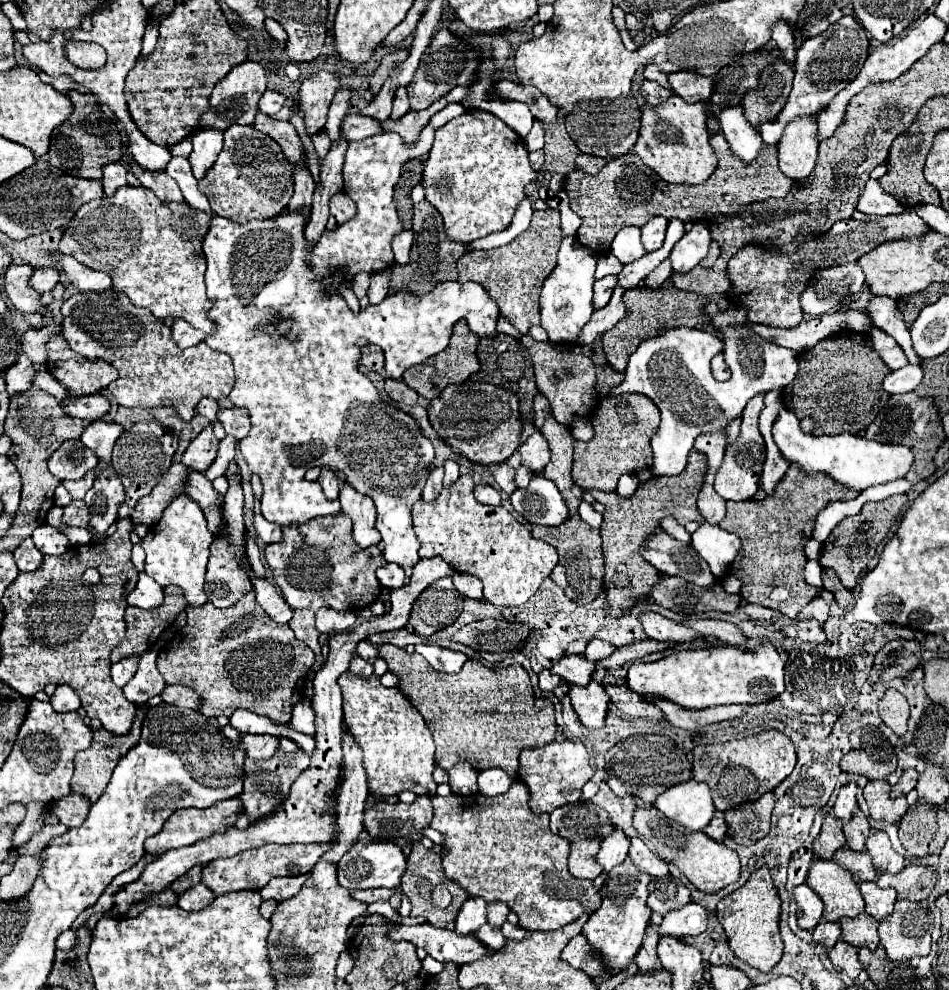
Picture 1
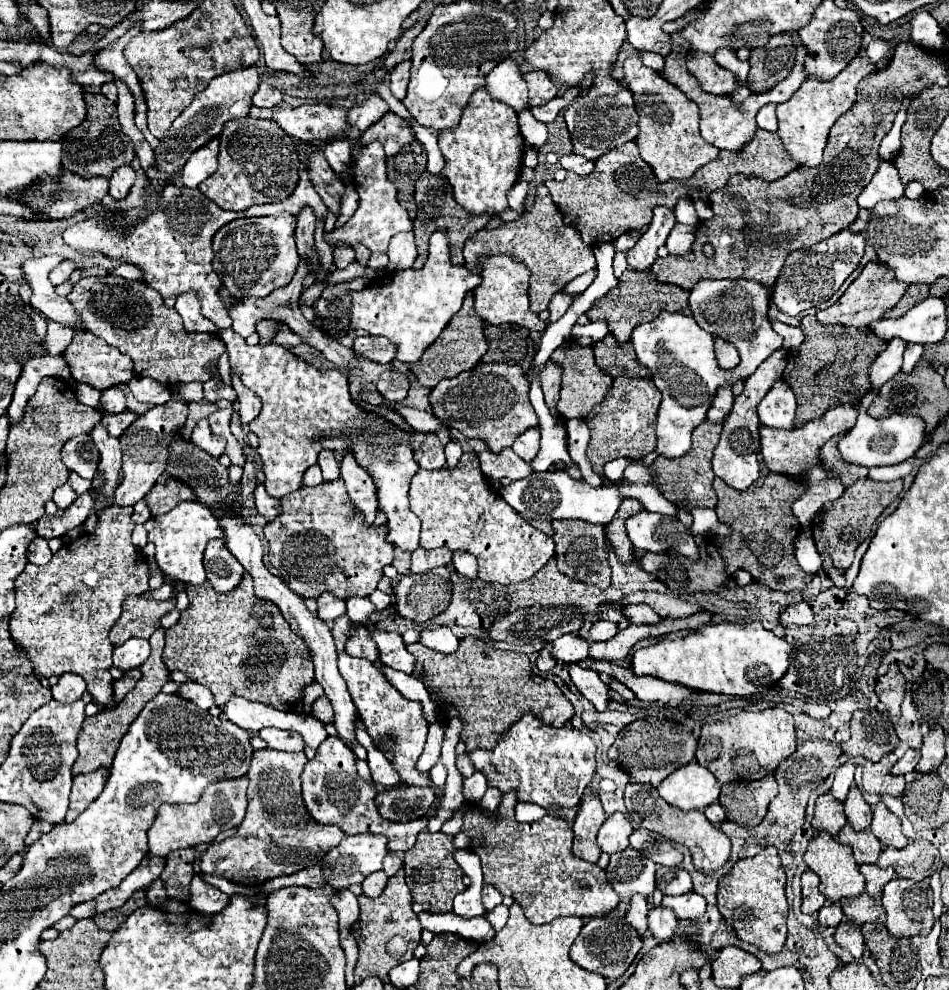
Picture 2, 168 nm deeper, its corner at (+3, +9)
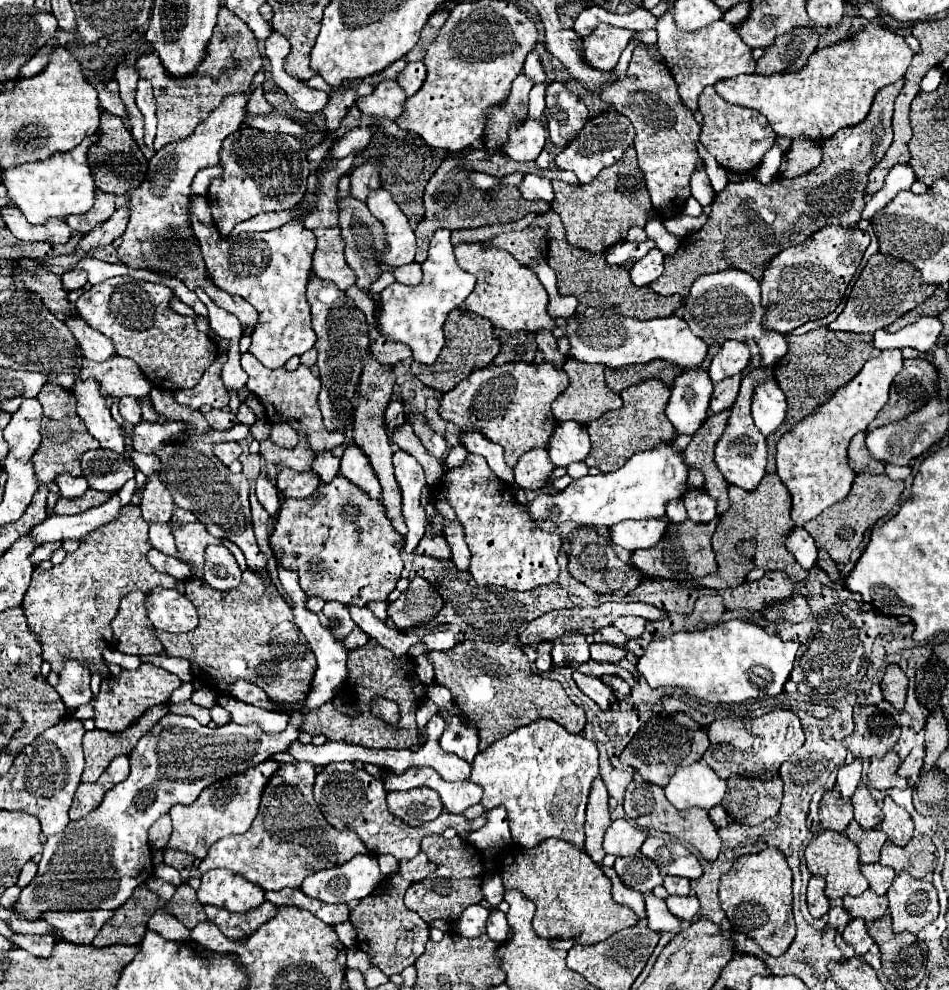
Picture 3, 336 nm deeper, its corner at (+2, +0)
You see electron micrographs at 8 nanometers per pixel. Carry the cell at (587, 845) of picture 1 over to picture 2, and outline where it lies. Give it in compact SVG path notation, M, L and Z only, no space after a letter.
M588 794L582 798L580 804L580 814L574 820L574 846L572 846L572 854L576 854L578 858L584 858L586 862L596 862L602 854L602 850L596 844L596 834L600 830L600 826L604 824L606 816L602 810L602 804L598 800L596 794Z

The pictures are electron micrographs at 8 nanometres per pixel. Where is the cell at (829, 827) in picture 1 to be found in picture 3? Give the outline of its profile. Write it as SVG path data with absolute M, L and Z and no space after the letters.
M837 789L825 791L821 803L819 803L819 819L823 829L833 829L843 833L849 821L853 819L853 805L851 799L845 799L839 795Z

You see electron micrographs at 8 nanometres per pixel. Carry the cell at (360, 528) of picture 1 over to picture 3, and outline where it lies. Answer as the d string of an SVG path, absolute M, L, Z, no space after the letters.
M351 443L345 449L345 455L341 457L341 475L345 475L351 483L367 491L371 499L379 499L381 485L377 475L373 475L373 467L369 467L369 459L365 459L365 453Z

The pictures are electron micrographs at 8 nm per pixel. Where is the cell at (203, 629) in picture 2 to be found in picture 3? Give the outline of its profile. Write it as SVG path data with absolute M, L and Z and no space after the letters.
M253 571L243 573L243 581L229 593L219 593L201 579L185 581L185 595L199 611L197 629L181 635L153 631L169 657L183 657L191 663L193 679L211 691L225 695L237 679L259 685L271 701L301 701L311 685L315 655L293 621L293 611L275 585L267 585Z

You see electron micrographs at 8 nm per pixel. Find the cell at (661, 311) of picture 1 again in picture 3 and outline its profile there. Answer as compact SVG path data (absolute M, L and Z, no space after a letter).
M549 211L545 215L537 215L533 225L541 227L547 231L547 239L549 239L549 253L547 253L547 263L549 267L553 267L557 271L557 285L559 285L559 291L561 295L573 295L577 297L579 305L577 305L577 313L584 313L588 307L611 307L611 309L617 309L617 313L621 315L629 315L629 317L637 317L637 319L655 319L655 317L669 317L675 313L677 307L681 307L681 297L679 295L673 295L673 297L663 297L663 295L657 295L651 287L635 287L629 279L629 271L625 267L611 267L605 259L603 259L603 253L589 253L581 247L573 247L567 243L565 239L565 233L563 233L563 223L559 219L559 215L555 211Z

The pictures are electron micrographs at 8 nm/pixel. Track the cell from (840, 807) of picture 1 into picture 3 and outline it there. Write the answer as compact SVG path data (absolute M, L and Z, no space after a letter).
M853 759L849 765L843 765L839 769L837 789L843 797L851 797L859 783L861 783L861 759Z

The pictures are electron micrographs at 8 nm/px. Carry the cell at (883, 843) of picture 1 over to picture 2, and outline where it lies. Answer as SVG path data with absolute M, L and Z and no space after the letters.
M884 804L876 806L870 828L872 828L872 834L876 834L876 838L880 840L882 846L904 848L908 844L906 836L900 830L900 820Z

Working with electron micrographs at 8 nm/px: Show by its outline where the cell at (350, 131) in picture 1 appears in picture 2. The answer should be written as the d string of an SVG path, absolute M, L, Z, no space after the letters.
M324 102L278 110L274 120L286 130L286 134L308 142L326 142L328 138L344 136L348 132L348 110Z

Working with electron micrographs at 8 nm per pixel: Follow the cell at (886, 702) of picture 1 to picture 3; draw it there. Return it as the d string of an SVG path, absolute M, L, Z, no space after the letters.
M889 665L885 669L885 677L881 681L881 691L883 697L895 707L903 709L905 705L905 695L907 695L907 675L901 671L899 665Z

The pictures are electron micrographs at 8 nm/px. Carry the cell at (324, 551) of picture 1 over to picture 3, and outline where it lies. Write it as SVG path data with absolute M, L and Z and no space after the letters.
M337 475L331 483L321 483L317 491L305 499L285 499L279 509L271 543L283 549L283 567L297 571L301 589L309 597L317 595L323 601L339 601L343 605L363 607L369 601L387 601L403 569L401 549L405 543L389 523L385 507L381 507L379 499L369 499L361 487L349 483L343 475Z

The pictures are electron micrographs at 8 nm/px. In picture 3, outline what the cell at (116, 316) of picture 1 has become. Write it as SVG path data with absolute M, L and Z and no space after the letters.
M121 275L93 285L77 299L77 311L93 329L107 335L117 349L117 355L133 359L155 387L181 391L195 387L205 369L217 359L217 345L197 329L191 317L171 309L173 289L161 283L137 281L131 275Z

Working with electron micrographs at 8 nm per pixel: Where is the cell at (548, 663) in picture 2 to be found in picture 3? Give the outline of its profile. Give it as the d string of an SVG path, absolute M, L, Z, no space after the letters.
M545 641L545 643L537 645L537 661L535 661L535 665L537 665L539 671L551 671L551 667L553 667L551 649L553 649L551 641Z

